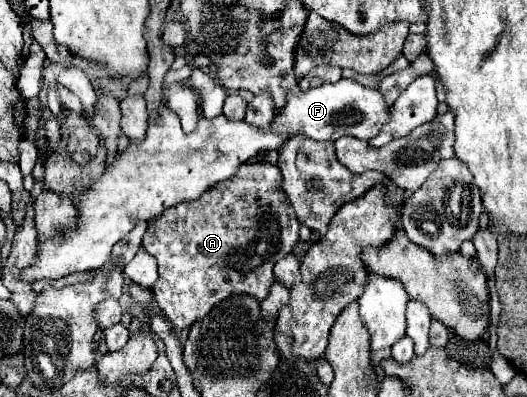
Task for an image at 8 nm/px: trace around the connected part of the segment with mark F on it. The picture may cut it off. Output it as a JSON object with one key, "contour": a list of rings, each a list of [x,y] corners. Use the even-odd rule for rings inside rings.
{"contour":[[[340,80],[336,84],[322,84],[300,94],[290,94],[282,114],[266,132],[254,130],[246,126],[246,122],[226,120],[226,116],[220,114],[212,120],[202,118],[190,134],[184,134],[178,116],[160,106],[160,124],[150,124],[146,138],[130,144],[126,152],[118,152],[118,162],[106,168],[92,188],[82,192],[76,230],[60,238],[38,242],[38,260],[32,268],[22,272],[22,278],[26,282],[42,278],[56,280],[74,272],[102,268],[110,258],[112,246],[138,222],[148,222],[170,206],[198,198],[216,182],[232,178],[240,164],[248,162],[258,152],[278,150],[286,138],[300,130],[314,140],[336,140],[340,136],[370,140],[388,120],[390,106],[384,94],[356,80]]]}

